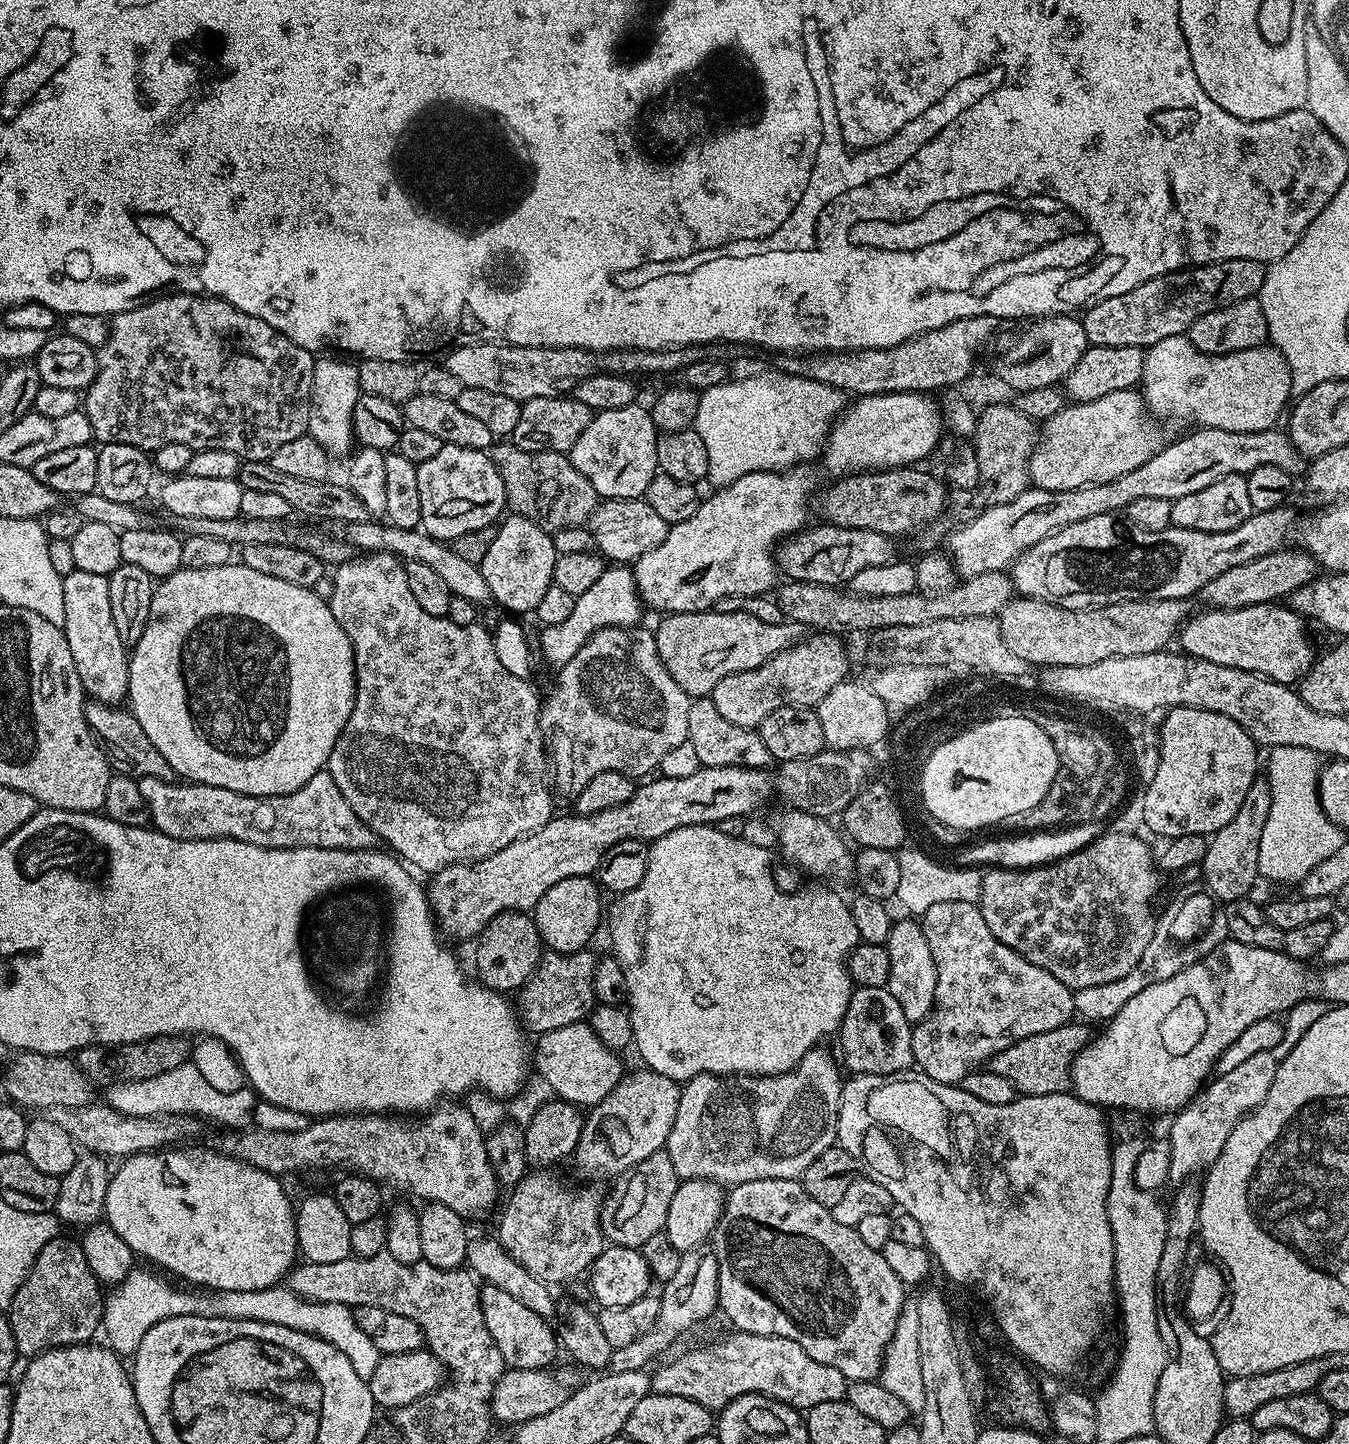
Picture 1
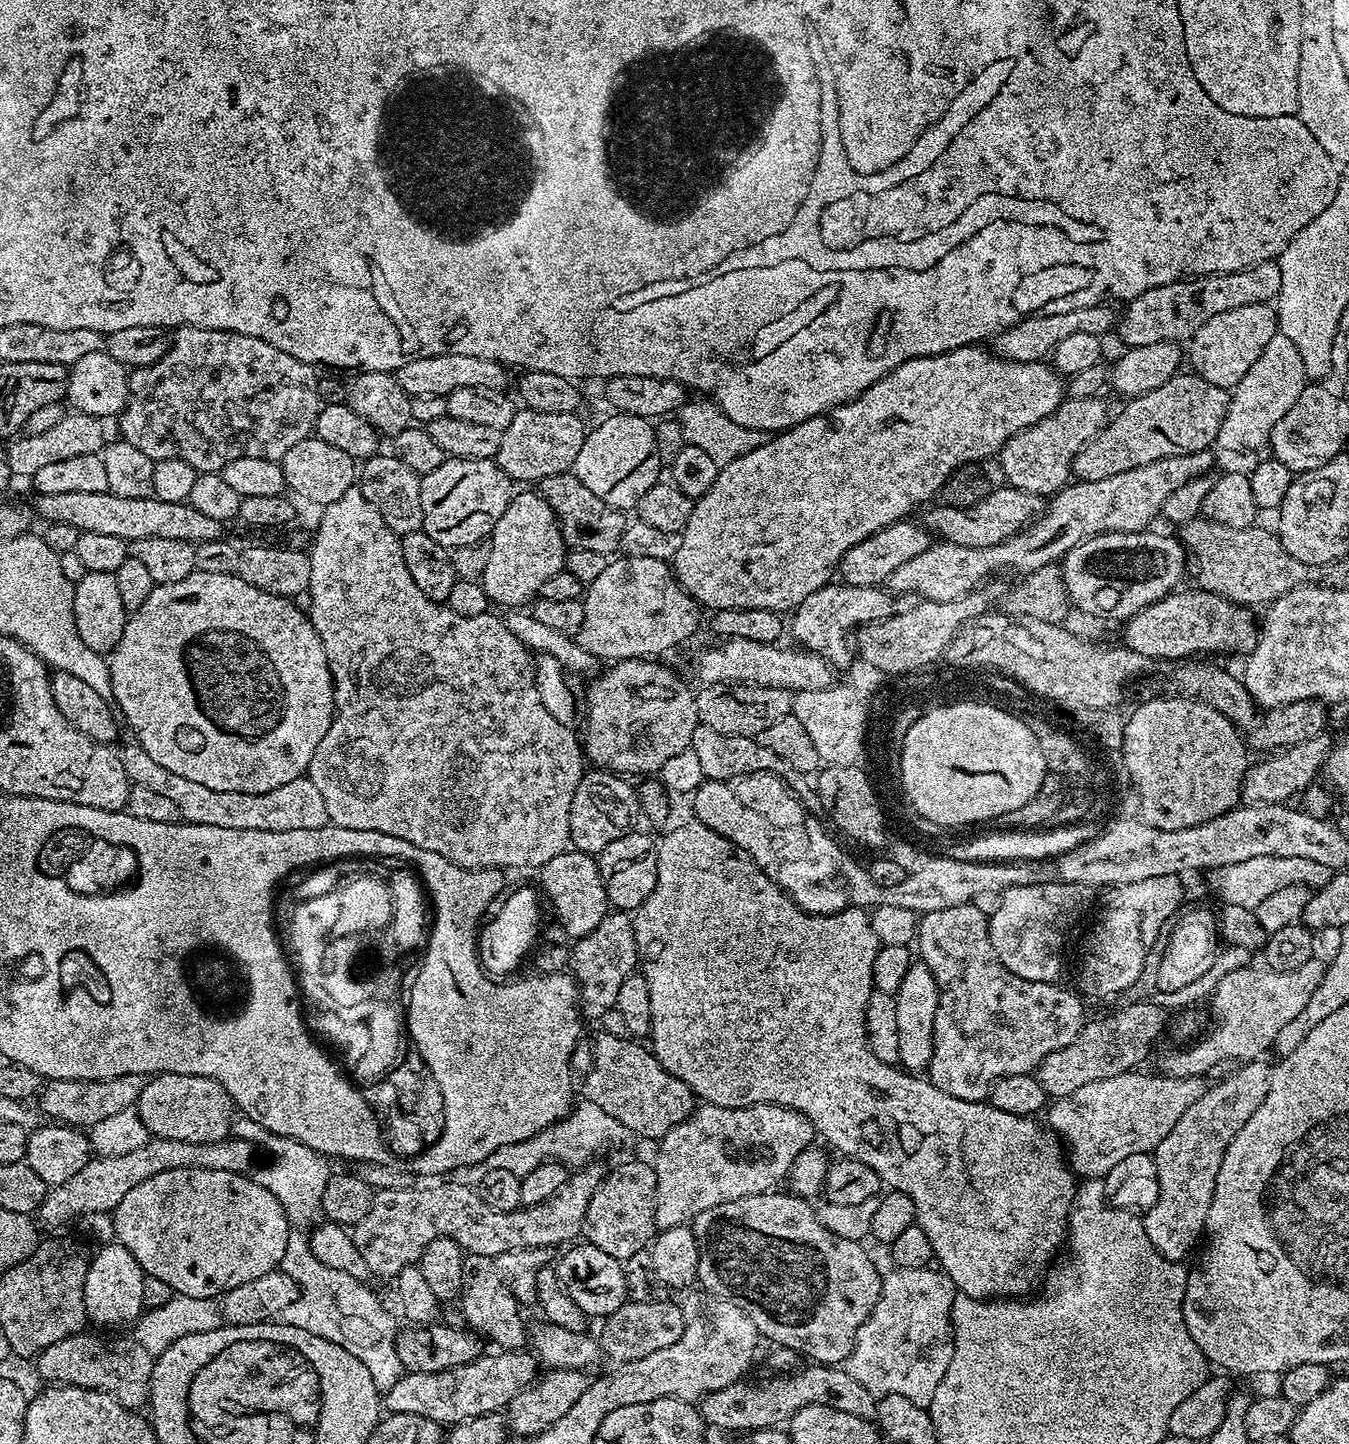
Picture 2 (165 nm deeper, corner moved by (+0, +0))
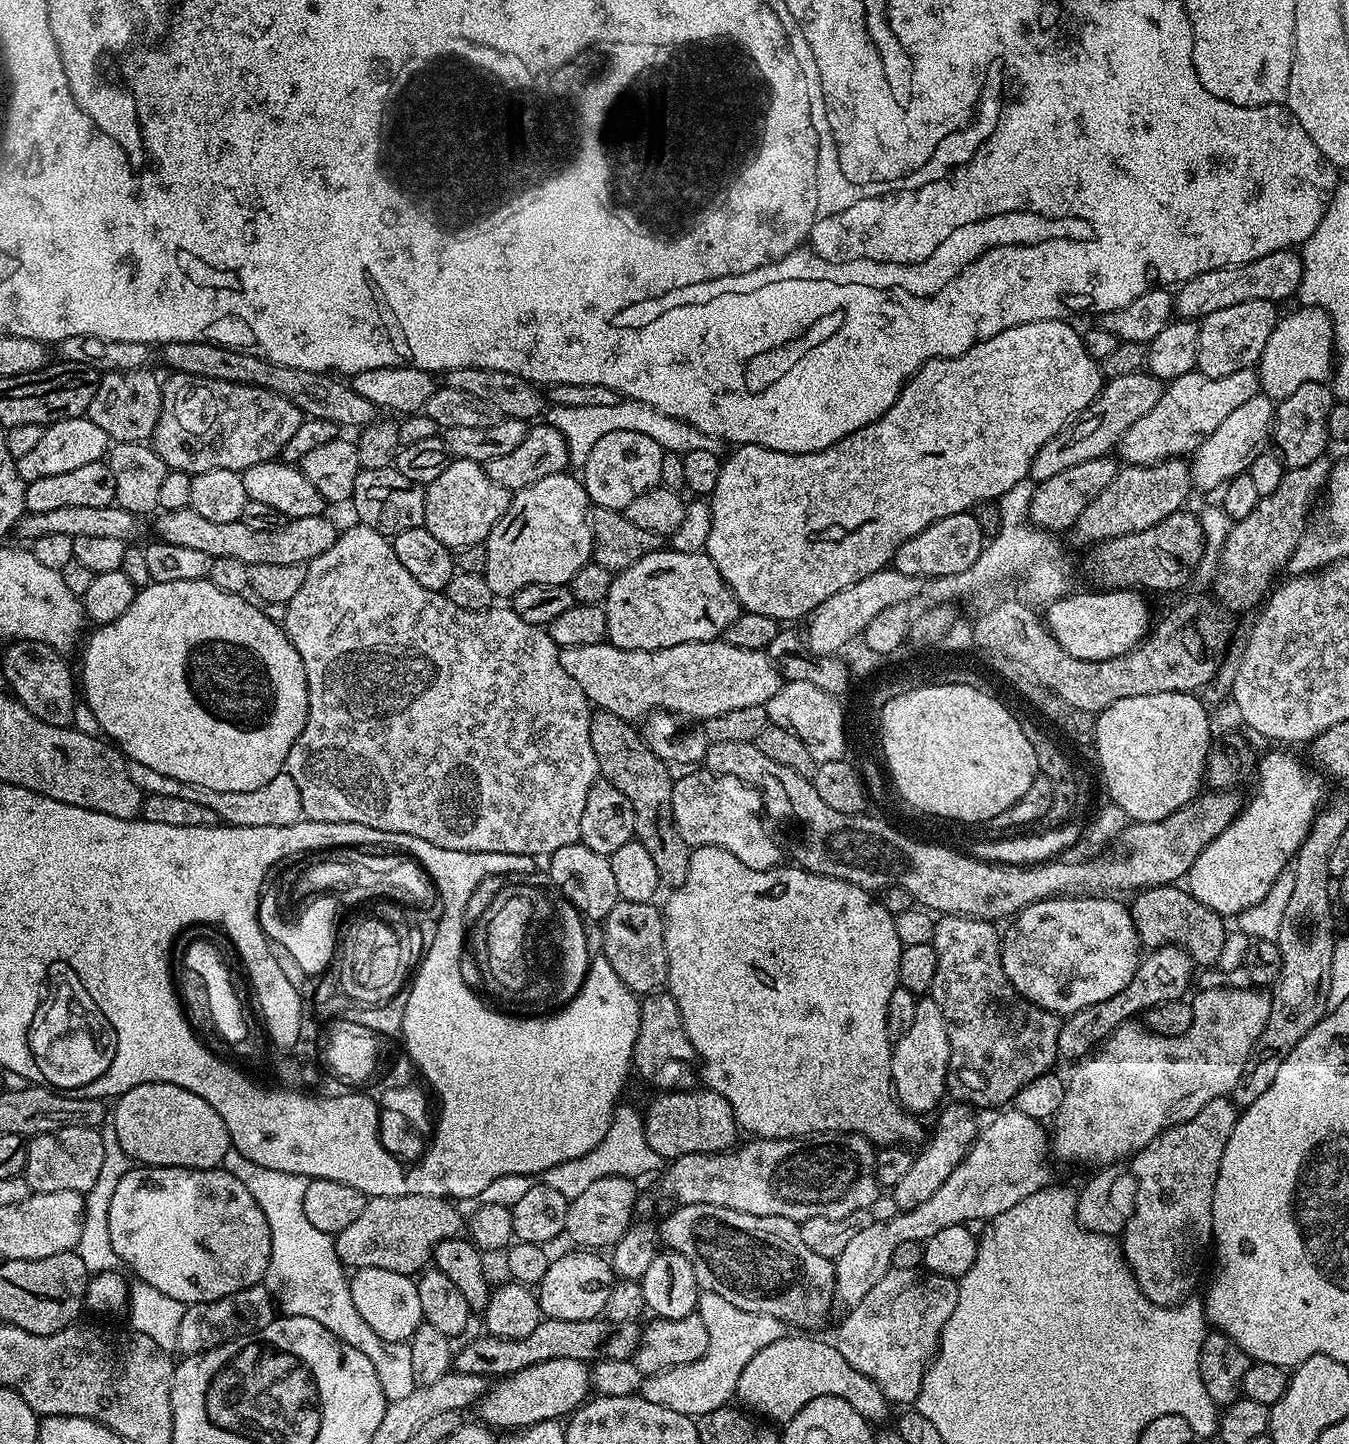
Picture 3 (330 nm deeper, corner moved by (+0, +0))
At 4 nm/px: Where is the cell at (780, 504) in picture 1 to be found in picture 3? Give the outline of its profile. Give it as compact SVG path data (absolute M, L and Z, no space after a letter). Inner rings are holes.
M1067 319L1026 322L1022 326L1002 330L1002 334L994 334L994 338L989 340L980 340L960 356L927 360L911 376L898 394L894 406L890 406L890 410L886 410L882 418L866 425L862 430L854 430L854 434L842 438L837 444L821 452L790 454L757 444L739 445L733 451L736 453L720 465L718 486L714 486L710 497L710 536L706 538L704 551L712 559L714 566L718 566L718 574L722 574L726 586L730 586L741 609L754 614L766 614L766 618L781 622L800 619L803 621L819 604L826 602L826 598L838 594L838 590L846 590L846 586L854 586L854 582L889 567L898 546L914 538L914 534L926 530L926 526L942 518L950 518L950 514L975 509L975 504L984 504L987 500L999 501L1000 496L1010 490L1010 486L1029 479L1034 454L1038 454L1038 450L1042 450L1042 446L1046 446L1050 438L1054 438L1069 422L1086 411L1106 383L1098 361L1086 350L1083 335L1079 331L1075 332L1068 323Z

